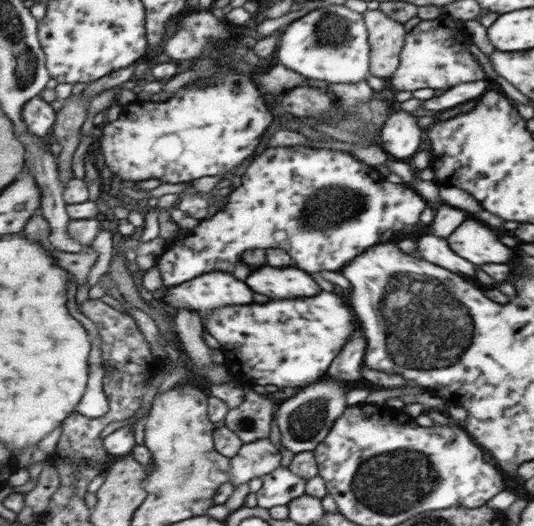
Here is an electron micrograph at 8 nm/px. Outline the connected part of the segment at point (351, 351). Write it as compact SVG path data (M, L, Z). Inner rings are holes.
M356 330L350 340L352 342L348 342L346 350L342 350L340 354L337 354L338 358L334 358L334 366L328 368L330 374L326 374L332 380L346 382L346 384L354 384L354 382L362 380L362 376L360 376L362 354L364 354L364 338L362 338L362 332Z

